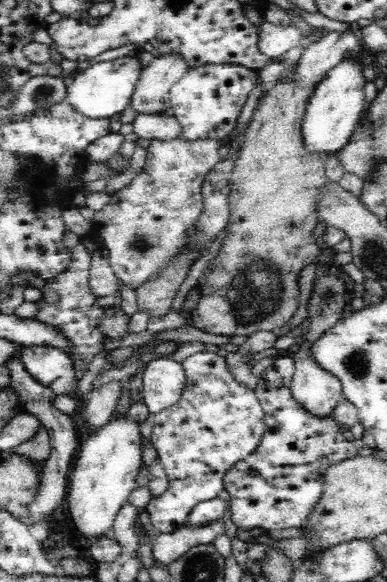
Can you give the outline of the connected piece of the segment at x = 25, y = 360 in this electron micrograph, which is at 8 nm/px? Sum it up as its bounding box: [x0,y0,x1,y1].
[20,344,78,395]

